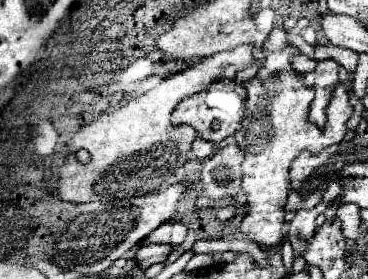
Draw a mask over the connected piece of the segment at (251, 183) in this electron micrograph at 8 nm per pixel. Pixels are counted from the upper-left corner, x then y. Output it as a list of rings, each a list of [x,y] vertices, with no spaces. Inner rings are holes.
[[[286,47],[284,51],[270,53],[264,61],[264,67],[258,71],[254,79],[246,83],[248,99],[246,99],[246,117],[242,121],[242,129],[234,135],[236,145],[244,149],[244,163],[242,163],[242,197],[246,199],[246,215],[240,223],[240,233],[248,239],[266,245],[268,249],[276,249],[282,245],[282,225],[284,221],[284,205],[290,193],[290,165],[296,155],[302,151],[324,151],[324,147],[340,143],[346,135],[346,121],[352,115],[352,107],[348,103],[348,93],[342,85],[336,87],[334,97],[326,109],[328,121],[322,129],[312,125],[306,119],[308,103],[314,99],[314,91],[302,85],[296,71],[290,67],[292,55],[298,49]],[[280,73],[280,75],[274,75]]]

